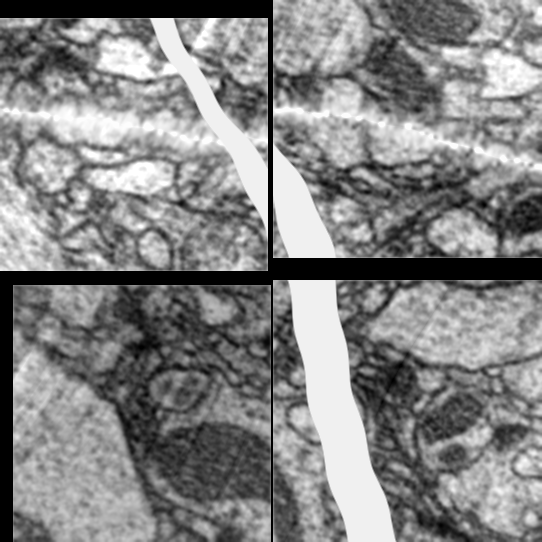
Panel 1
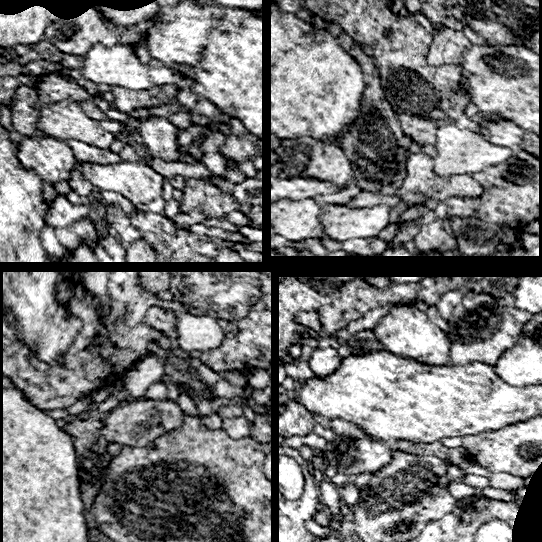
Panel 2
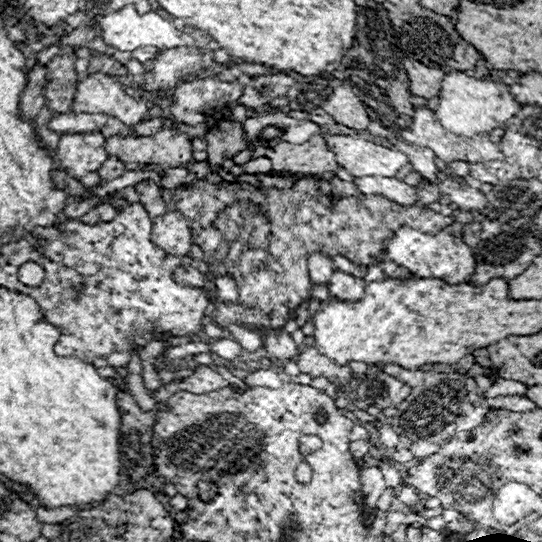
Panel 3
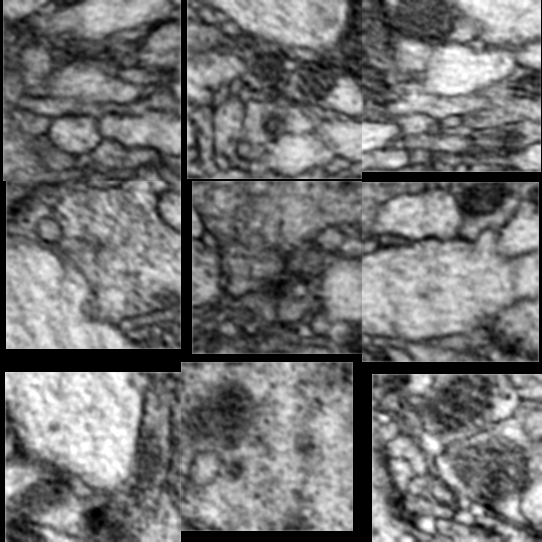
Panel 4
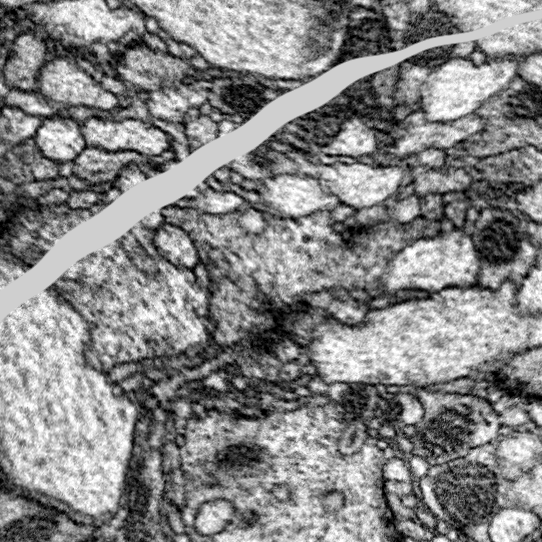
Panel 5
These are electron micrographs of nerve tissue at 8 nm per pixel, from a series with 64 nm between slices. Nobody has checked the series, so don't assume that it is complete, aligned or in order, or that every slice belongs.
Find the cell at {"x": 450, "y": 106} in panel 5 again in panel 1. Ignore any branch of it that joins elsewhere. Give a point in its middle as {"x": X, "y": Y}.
{"x": 509, "y": 76}

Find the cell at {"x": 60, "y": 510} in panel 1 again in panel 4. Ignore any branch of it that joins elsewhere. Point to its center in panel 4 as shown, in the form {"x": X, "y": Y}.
{"x": 83, "y": 406}

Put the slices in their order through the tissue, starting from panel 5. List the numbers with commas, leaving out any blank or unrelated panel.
5, 4, 3, 2, 1

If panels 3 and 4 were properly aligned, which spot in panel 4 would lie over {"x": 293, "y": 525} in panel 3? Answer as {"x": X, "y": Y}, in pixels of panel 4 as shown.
{"x": 296, "y": 495}

